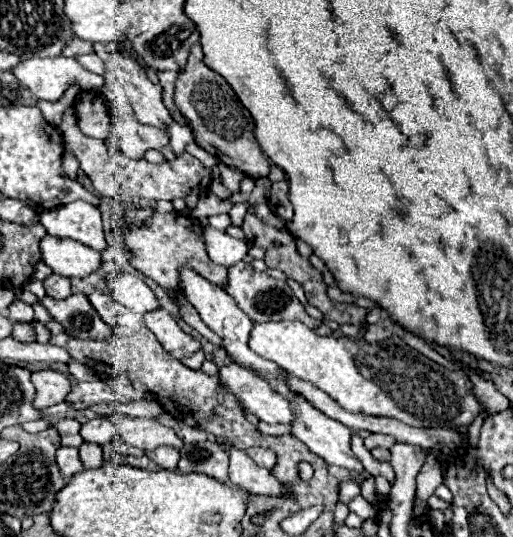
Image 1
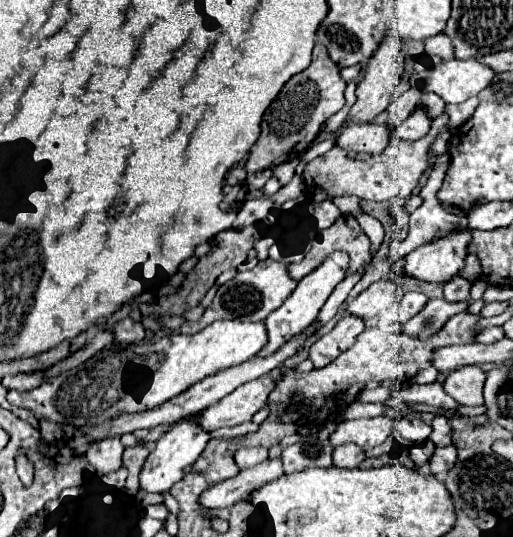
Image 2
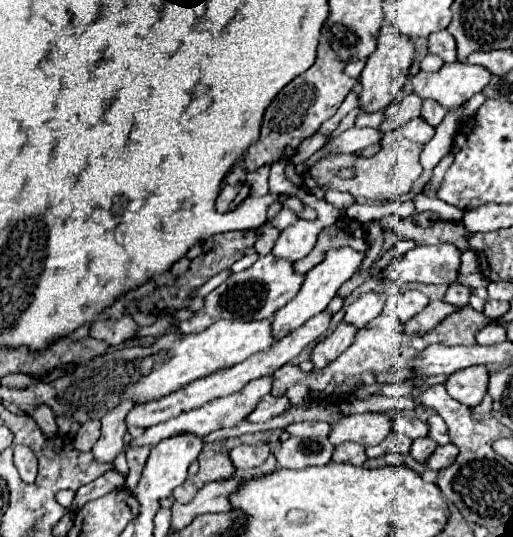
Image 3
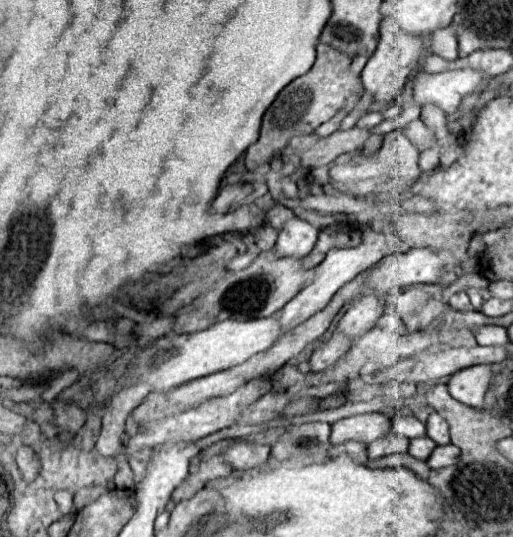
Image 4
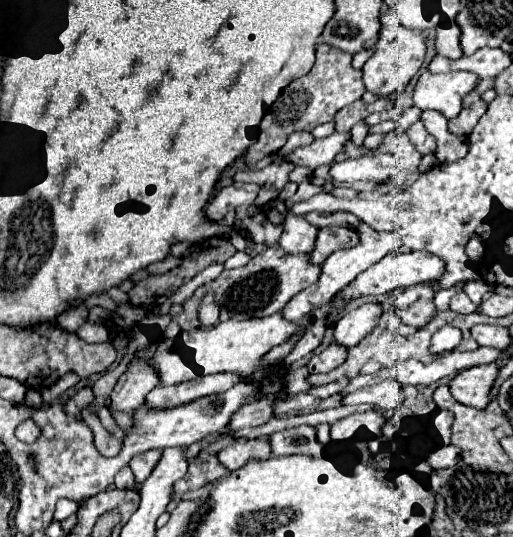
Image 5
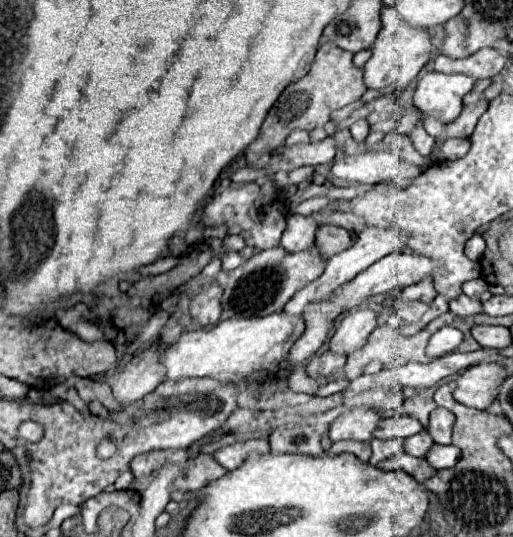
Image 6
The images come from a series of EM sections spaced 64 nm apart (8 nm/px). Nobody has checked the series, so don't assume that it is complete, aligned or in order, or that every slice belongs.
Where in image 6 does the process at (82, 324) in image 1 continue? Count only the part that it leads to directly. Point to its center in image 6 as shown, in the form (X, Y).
(412, 312)

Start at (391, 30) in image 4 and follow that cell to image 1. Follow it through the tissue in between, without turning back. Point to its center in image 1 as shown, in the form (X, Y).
(145, 96)

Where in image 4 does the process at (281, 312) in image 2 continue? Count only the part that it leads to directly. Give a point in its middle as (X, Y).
(340, 267)

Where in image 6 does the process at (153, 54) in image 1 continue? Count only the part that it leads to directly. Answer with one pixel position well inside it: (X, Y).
(356, 30)

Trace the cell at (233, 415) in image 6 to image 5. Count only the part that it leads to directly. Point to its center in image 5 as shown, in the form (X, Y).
(256, 414)

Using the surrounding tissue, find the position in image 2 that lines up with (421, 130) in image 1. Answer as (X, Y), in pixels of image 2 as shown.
(91, 130)

